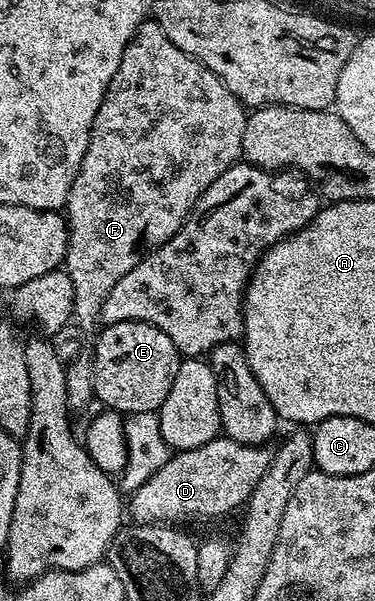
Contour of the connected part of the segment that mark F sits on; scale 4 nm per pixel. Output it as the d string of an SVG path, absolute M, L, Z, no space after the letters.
M144 19L139 24L121 55L121 67L117 67L101 107L97 107L89 147L65 206L65 268L69 279L73 279L73 317L82 329L91 331L95 321L97 325L109 291L139 262L143 241L147 247L164 245L194 214L195 205L207 188L243 157L246 122L245 107L216 73L181 51L154 19Z

